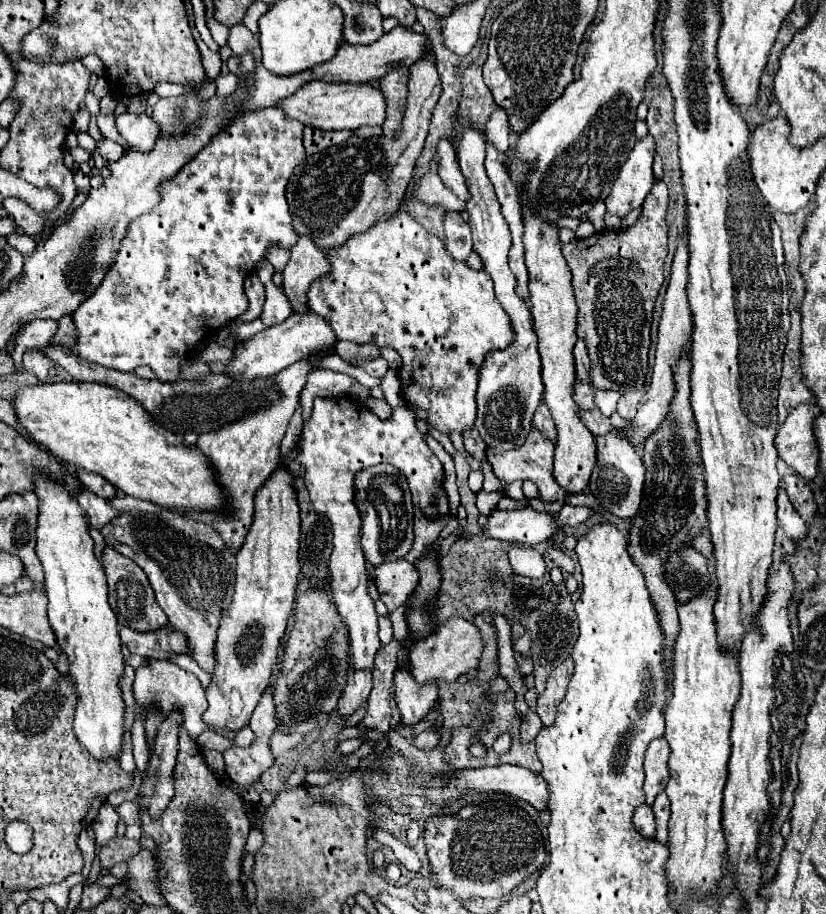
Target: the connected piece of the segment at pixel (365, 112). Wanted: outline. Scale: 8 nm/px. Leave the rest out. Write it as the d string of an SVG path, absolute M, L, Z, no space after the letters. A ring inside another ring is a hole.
M306 82L292 96L278 102L278 108L288 120L298 120L304 126L320 130L356 130L360 126L382 126L386 116L386 102L380 90L370 84L342 84L342 82Z

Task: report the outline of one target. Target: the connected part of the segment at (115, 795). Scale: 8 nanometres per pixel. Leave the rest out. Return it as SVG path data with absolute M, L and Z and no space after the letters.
M136 770L136 774L133 776L134 783L130 790L128 791L115 791L112 792L108 797L106 798L106 802L110 802L114 807L118 807L120 804L122 804L125 801L129 801L137 797L139 793L139 788L142 782L142 776L141 773Z

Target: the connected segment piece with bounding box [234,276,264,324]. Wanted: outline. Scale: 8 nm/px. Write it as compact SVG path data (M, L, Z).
M248 276L244 282L244 292L248 296L248 310L238 316L234 322L244 324L244 322L252 322L256 318L260 318L262 314L262 306L264 306L264 284L258 280L258 276Z

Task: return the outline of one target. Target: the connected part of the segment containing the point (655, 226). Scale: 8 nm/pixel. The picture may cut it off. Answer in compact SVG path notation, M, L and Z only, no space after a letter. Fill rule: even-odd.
M656 182L648 198L644 200L642 214L638 222L628 230L606 230L590 238L574 238L570 244L562 246L562 254L572 272L572 284L576 288L578 304L578 328L576 332L588 332L588 356L590 356L590 386L600 390L640 390L648 372L648 348L650 348L650 324L652 308L658 290L664 282L662 266L668 254L666 244L666 206L668 188L664 182Z

